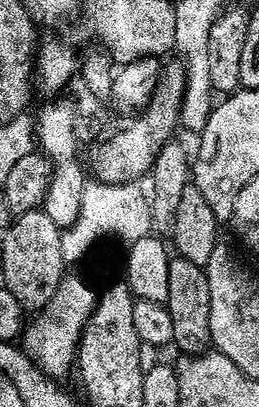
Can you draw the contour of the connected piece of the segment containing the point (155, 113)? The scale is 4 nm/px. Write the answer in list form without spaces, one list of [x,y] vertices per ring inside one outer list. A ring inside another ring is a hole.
[[[175,61],[162,66],[146,107],[134,114],[134,118],[123,129],[98,144],[100,147],[93,157],[93,171],[100,182],[129,183],[140,180],[141,176],[144,178],[152,170],[157,154],[173,137],[174,127],[176,129],[180,124],[179,112],[185,87],[184,64]]]

